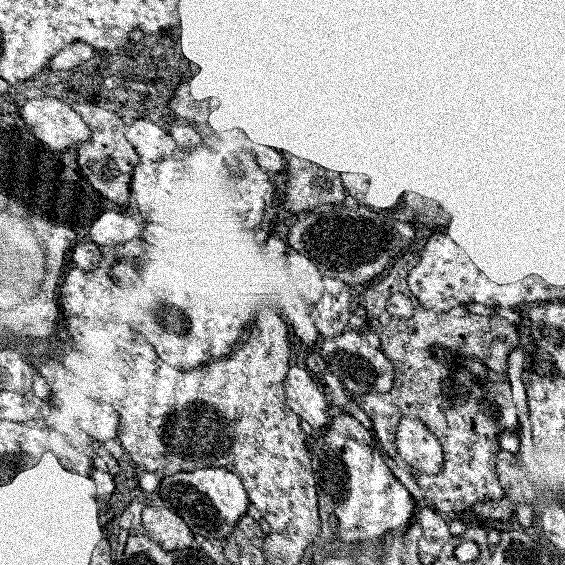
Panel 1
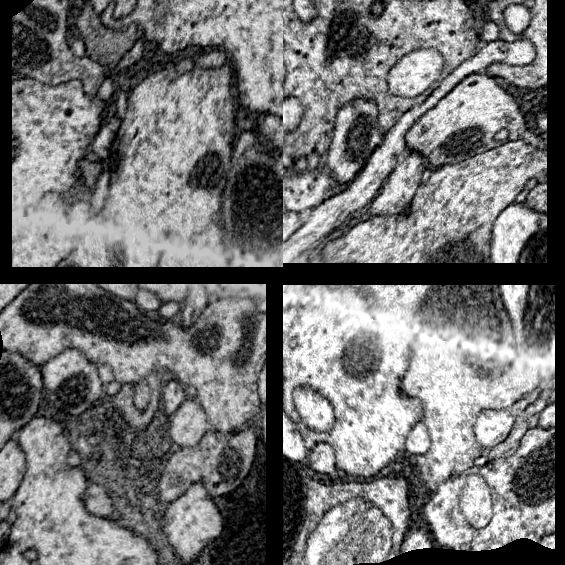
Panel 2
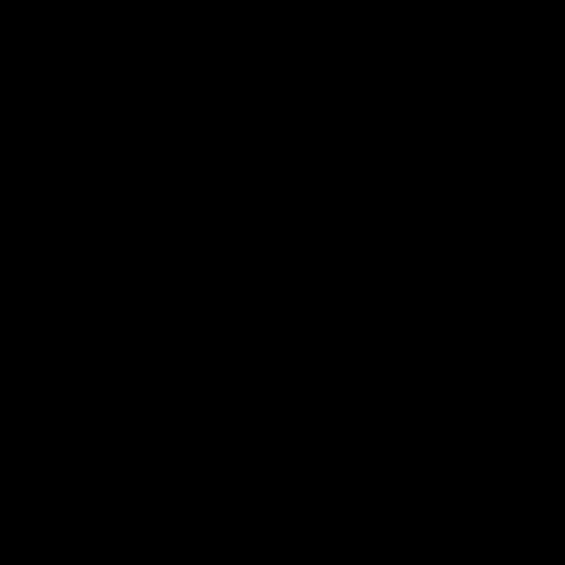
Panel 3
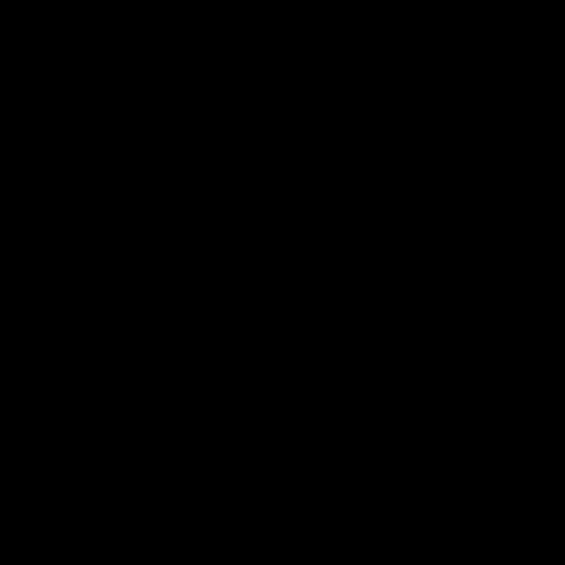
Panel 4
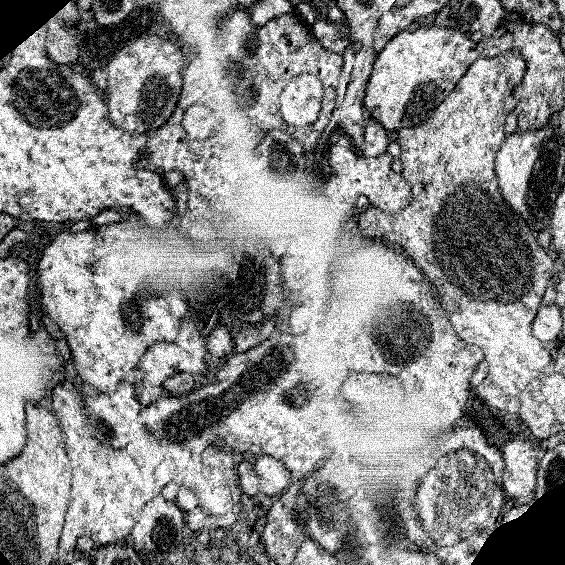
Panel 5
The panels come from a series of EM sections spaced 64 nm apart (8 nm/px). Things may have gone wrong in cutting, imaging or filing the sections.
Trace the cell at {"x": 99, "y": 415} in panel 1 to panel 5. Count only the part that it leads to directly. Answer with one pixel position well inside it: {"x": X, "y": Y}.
{"x": 547, "y": 323}

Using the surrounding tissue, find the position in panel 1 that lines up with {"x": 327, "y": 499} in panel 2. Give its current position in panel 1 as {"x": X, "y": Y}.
{"x": 47, "y": 247}

